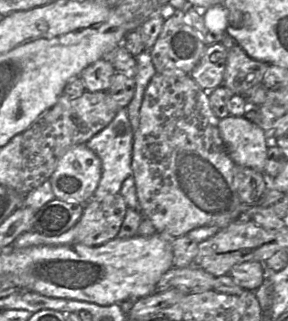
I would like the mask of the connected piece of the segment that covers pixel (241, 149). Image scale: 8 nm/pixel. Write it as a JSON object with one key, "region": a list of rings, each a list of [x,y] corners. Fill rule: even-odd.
{"region":[[[228,115],[219,119],[221,139],[236,165],[265,174],[269,138],[254,122],[244,116]]]}

